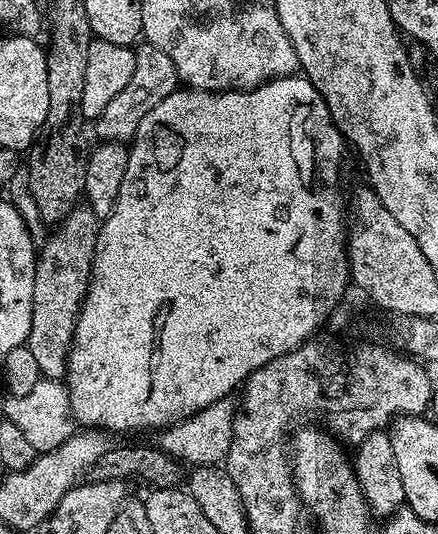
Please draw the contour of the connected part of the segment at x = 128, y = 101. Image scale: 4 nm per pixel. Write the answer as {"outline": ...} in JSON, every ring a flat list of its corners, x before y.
{"outline":[[142,42,135,50,135,74,127,81,127,89,121,90,103,109,103,113,95,121,97,139,110,143,128,144,139,129,139,121,159,105,159,101,167,98,172,91,178,90,179,80,175,64,163,49,155,49,155,45]]}

